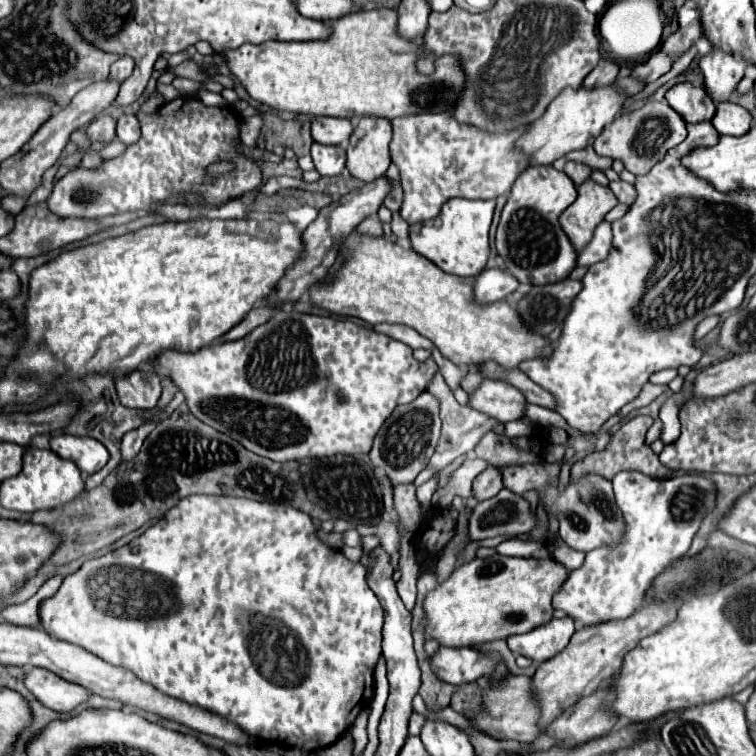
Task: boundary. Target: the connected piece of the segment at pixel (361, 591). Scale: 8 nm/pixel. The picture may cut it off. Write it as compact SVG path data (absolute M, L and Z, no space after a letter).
M195 494L183 498L173 510L169 510L169 514L165 514L157 524L147 528L127 546L117 548L101 558L87 560L77 572L65 576L57 594L43 600L39 616L43 618L41 628L47 634L77 644L113 666L125 666L127 670L133 670L137 678L157 686L157 690L163 694L213 710L237 722L253 736L301 748L305 752L315 752L337 742L351 728L355 716L367 708L373 688L371 676L381 656L383 610L377 602L377 596L367 586L367 570L361 564L347 560L341 550L323 544L309 514L285 504L267 504L231 496Z

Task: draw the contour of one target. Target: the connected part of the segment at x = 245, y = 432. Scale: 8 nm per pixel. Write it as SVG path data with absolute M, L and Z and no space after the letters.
M275 310L273 318L269 318L269 322L257 326L253 332L249 332L245 338L241 340L231 340L231 342L215 342L207 348L201 348L197 352L181 352L181 350L165 350L161 352L153 362L151 368L163 376L163 378L171 378L173 384L183 392L189 412L199 418L201 422L205 422L207 426L213 426L215 430L221 430L223 434L229 434L233 440L241 442L247 450L251 450L253 454L265 456L269 460L275 462L289 462L289 460L303 460L303 458L329 458L335 454L347 454L347 456L355 456L355 454L367 454L373 446L373 438L379 432L379 428L383 426L383 422L389 418L389 414L393 412L393 408L397 404L409 404L413 402L421 392L427 390L429 382L433 380L435 372L437 372L437 364L429 358L425 362L417 362L413 358L413 350L385 334L377 334L369 328L357 326L349 320L335 320L335 318L325 318L325 316L311 316L311 314L301 314L295 310Z

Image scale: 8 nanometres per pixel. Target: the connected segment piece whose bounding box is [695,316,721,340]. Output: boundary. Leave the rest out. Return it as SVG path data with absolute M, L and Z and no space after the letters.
M709 316L709 318L705 318L705 320L697 326L697 334L695 334L695 338L701 340L707 332L711 332L711 330L719 324L719 320L721 320L721 316Z

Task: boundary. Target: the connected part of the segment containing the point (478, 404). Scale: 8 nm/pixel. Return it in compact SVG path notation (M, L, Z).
M485 378L483 384L469 396L469 406L505 424L525 416L527 398L507 382Z

